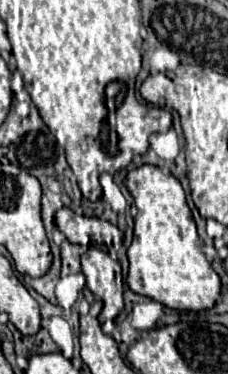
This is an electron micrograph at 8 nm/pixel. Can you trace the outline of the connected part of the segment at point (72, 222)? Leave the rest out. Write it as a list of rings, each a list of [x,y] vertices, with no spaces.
[[[68,207],[58,209],[56,227],[66,235],[70,243],[82,243],[82,245],[96,243],[107,246],[115,239],[123,239],[123,233],[117,226],[98,217],[90,219],[90,217],[78,215]]]

